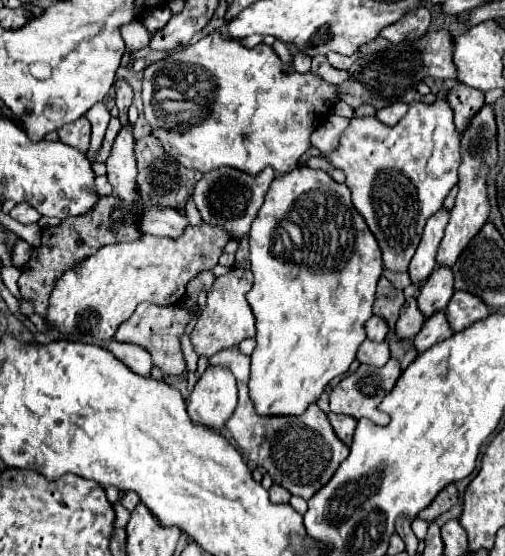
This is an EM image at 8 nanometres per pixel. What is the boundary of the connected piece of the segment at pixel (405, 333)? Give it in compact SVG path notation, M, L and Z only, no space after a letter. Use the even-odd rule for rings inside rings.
M406 298L400 318L394 326L394 334L398 338L412 338L420 332L422 324L424 324L424 318L422 318L422 312L416 308L416 298Z

